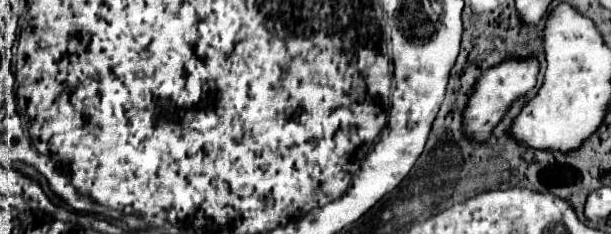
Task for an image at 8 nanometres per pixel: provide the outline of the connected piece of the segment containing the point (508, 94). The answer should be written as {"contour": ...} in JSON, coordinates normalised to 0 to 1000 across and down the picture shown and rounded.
{"contour":[[[864,252],[864,261],[828,261],[822,278],[812,278],[805,295],[799,295],[786,329],[786,346],[779,363],[779,389],[776,389],[773,423],[766,432],[766,466],[759,474],[766,585],[769,594],[799,594],[805,551],[815,534],[815,517],[831,474],[835,440],[877,363],[877,321],[881,321],[881,269],[874,252]]]}

